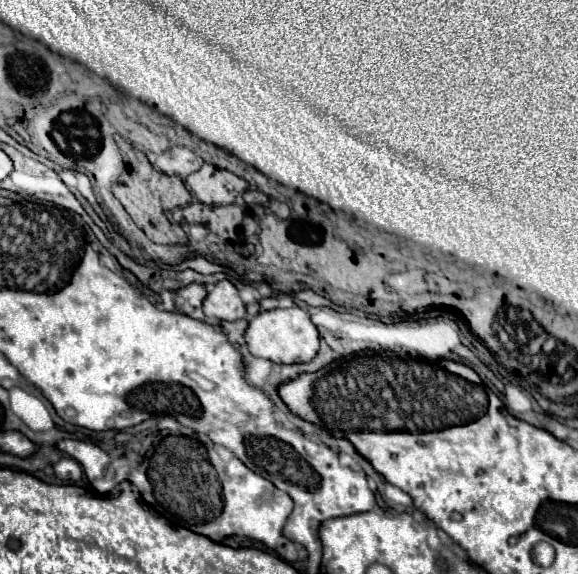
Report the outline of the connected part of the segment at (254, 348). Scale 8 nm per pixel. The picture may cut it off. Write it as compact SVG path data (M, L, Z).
M292 306L288 310L276 308L268 312L260 312L256 318L250 320L246 342L252 356L272 360L276 364L296 364L296 362L310 362L318 352L318 330L312 324L306 310L300 306Z

